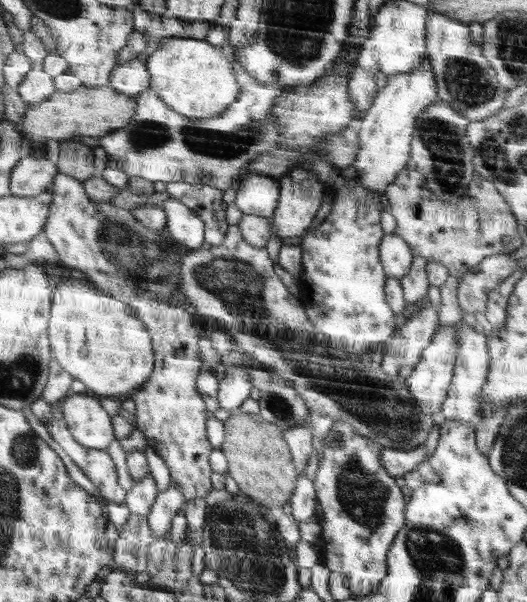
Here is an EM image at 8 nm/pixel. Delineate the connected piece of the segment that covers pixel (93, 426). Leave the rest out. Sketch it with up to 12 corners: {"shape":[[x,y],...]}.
{"shape":[[71,392],[61,412],[79,444],[115,440],[99,399]]}

